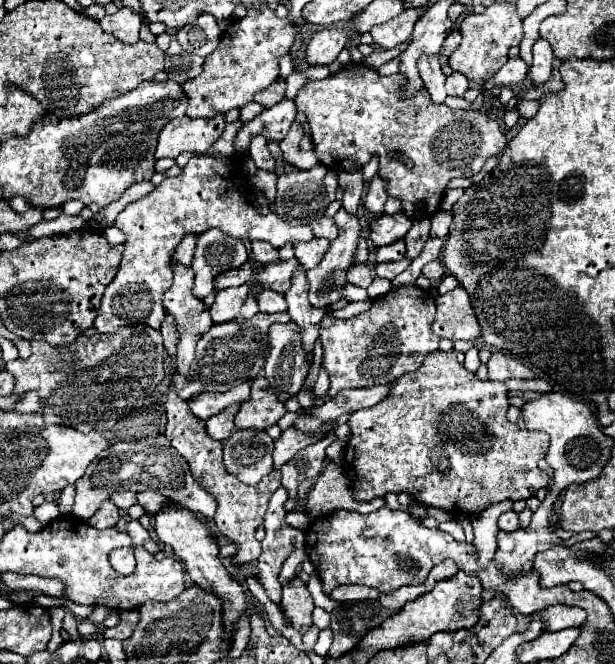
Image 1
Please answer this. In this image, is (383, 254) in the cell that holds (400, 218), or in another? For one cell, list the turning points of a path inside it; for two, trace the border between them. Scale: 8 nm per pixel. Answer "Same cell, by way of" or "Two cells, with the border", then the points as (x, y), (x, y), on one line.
Two cells, with the border (374, 248), (385, 246), (388, 244), (393, 244), (394, 242), (404, 239)

